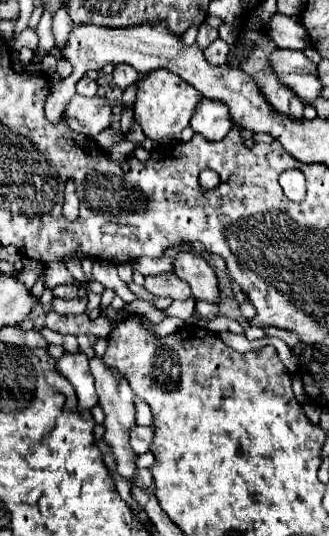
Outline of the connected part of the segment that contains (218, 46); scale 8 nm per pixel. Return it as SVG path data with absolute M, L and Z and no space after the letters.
M216 39L206 51L204 51L204 57L210 65L224 65L228 63L228 45L222 41L222 39Z

